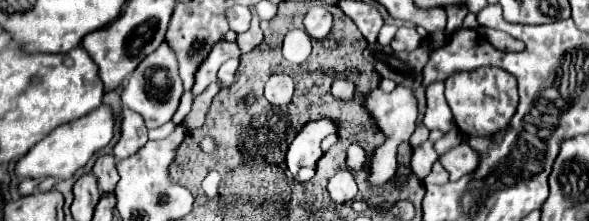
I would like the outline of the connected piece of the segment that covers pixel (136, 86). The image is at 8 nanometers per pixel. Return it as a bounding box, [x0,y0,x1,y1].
[121,42,183,128]

